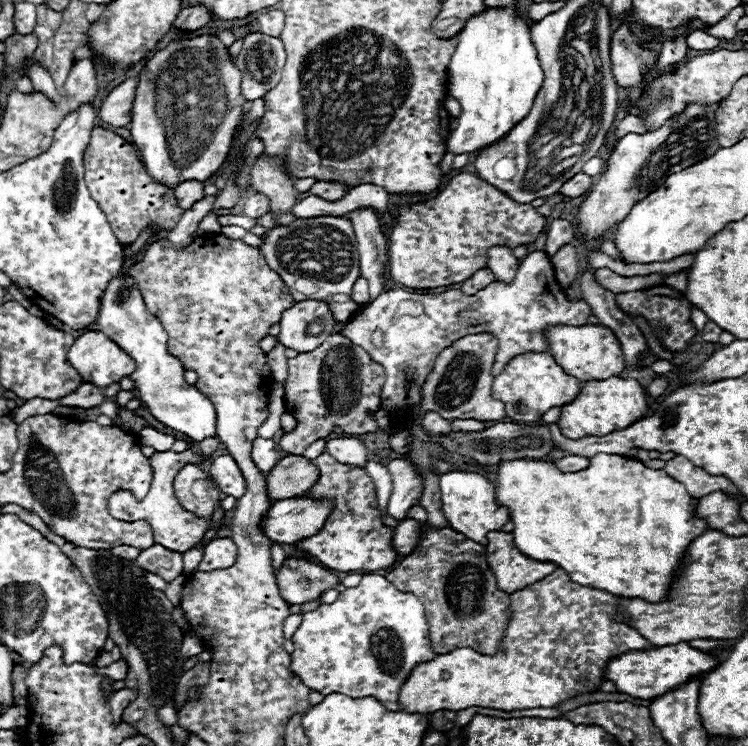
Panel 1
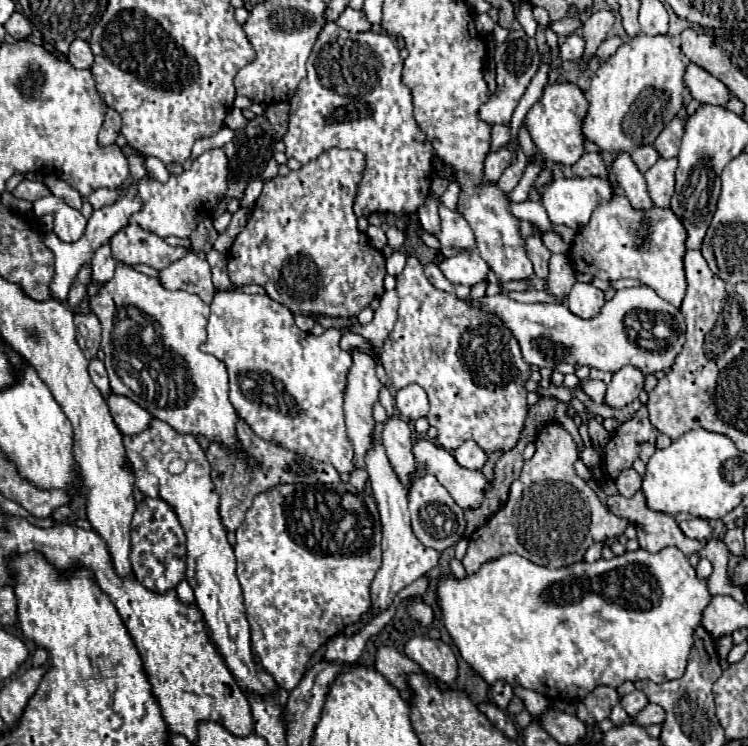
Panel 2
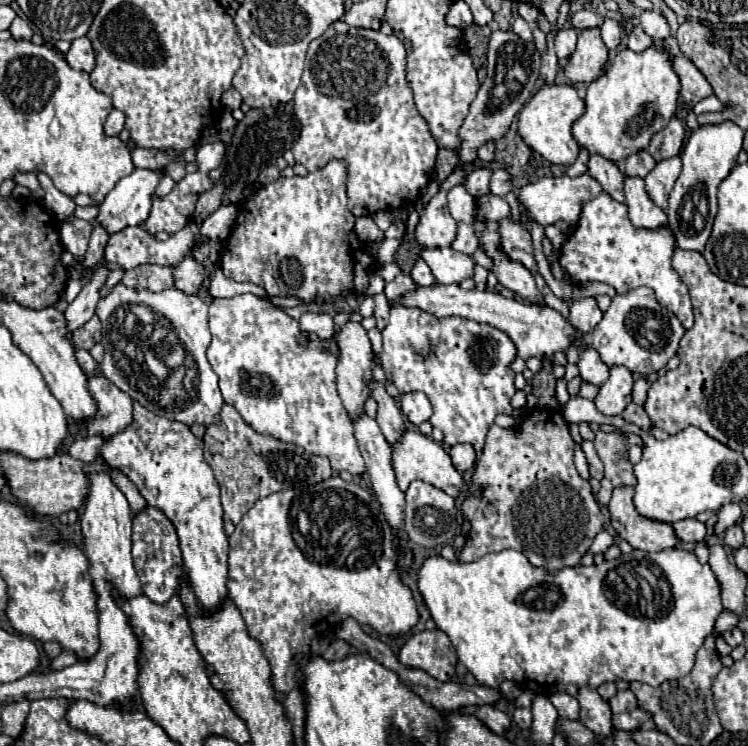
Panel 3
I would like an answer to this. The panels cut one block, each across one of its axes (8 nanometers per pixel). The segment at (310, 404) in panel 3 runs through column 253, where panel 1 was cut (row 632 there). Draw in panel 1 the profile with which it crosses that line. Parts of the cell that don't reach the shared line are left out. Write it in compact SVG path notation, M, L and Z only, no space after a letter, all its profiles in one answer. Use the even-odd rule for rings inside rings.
M364 574L360 584L356 588L340 592L336 602L320 604L316 610L302 614L302 624L294 632L292 642L294 652L290 670L294 672L294 676L300 678L304 686L314 692L320 692L322 696L328 696L332 692L340 692L350 698L372 696L392 710L402 710L398 704L398 690L412 672L412 668L418 662L436 656L430 648L428 622L420 600L410 592L396 590L396 586L380 574Z

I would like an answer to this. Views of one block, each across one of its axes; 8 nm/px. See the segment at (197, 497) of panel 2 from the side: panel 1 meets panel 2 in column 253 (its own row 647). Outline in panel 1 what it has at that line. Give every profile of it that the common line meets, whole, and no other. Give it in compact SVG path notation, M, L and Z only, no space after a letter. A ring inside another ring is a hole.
M680 642L680 644L668 644L668 646L654 646L648 650L628 650L620 656L608 660L604 678L614 682L616 690L622 694L630 694L640 700L650 700L654 696L664 694L670 688L680 686L682 682L686 682L688 678L692 678L700 672L712 670L718 664L720 664L718 658L708 656L706 652L696 650L686 642Z

